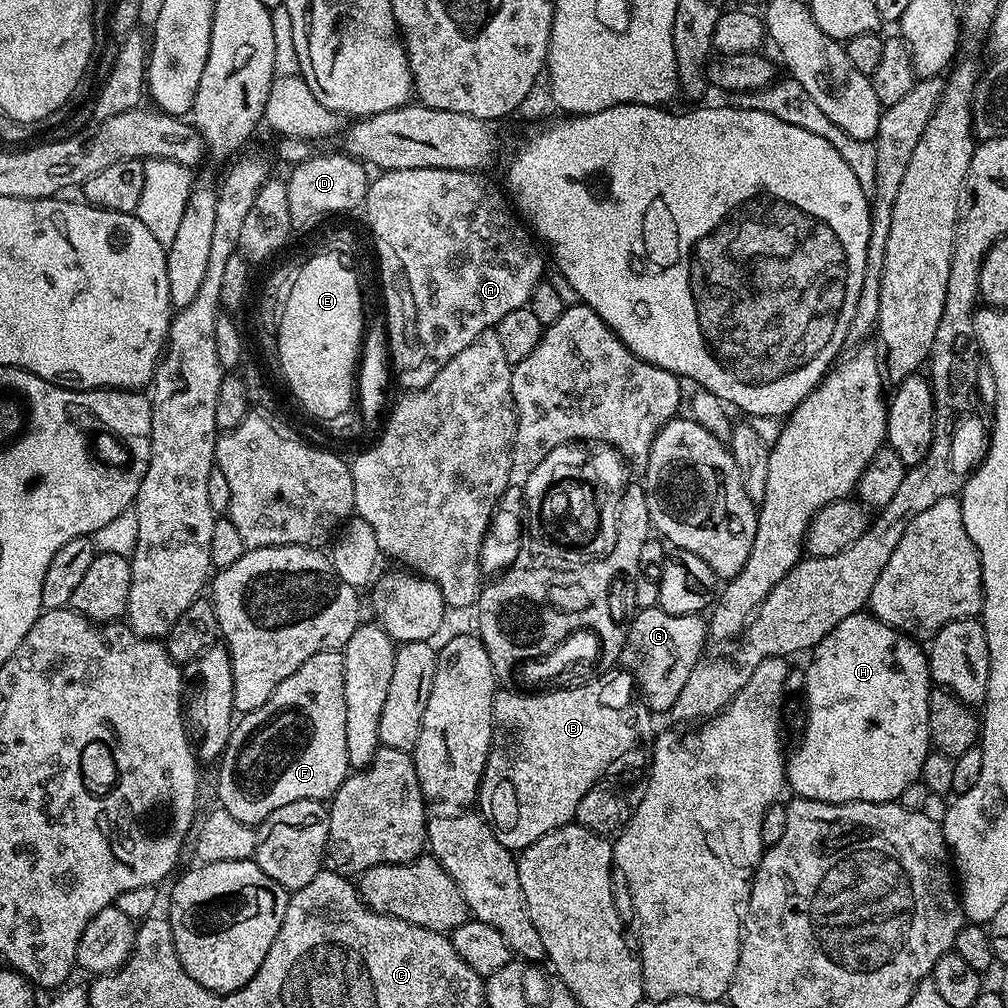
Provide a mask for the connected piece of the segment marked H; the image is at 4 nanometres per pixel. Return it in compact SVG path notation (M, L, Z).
M861 610L842 618L822 642L811 649L812 661L804 676L808 695L808 725L796 753L786 760L786 784L801 800L842 802L899 801L902 790L920 779L920 771L930 751L928 738L928 658L913 637L896 631L886 622Z

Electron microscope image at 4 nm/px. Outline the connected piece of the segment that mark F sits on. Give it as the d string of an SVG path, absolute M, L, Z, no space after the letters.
M335 651L314 654L314 658L306 658L306 662L302 662L302 666L298 666L298 670L294 674L290 674L290 678L283 680L274 690L274 694L270 694L268 701L262 706L258 706L258 710L243 713L235 721L232 737L223 756L218 761L218 767L220 767L220 777L216 780L216 792L220 795L219 807L234 814L234 818L238 818L238 822L259 826L267 816L274 814L274 810L282 810L282 806L290 806L290 802L299 800L331 801L332 795L342 786L344 779L350 775L346 758L346 694L344 693L343 655L339 651Z

